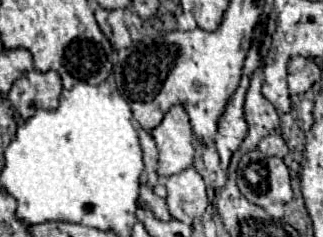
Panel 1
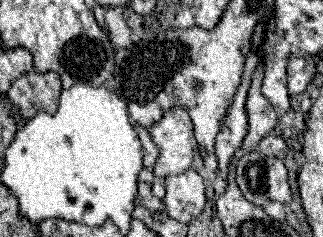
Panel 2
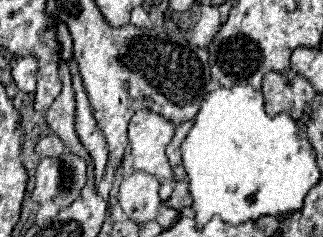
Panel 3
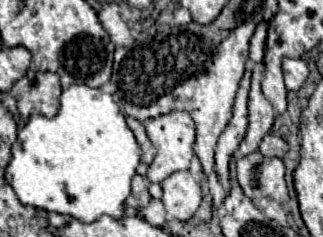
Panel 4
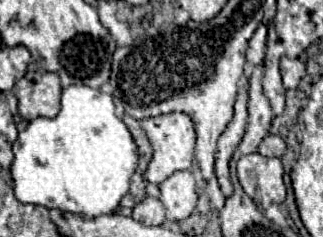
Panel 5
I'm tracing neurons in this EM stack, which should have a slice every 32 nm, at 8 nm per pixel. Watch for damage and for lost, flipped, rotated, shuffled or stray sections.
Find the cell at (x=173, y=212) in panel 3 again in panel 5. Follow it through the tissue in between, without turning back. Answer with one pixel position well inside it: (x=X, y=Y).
(x=150, y=211)

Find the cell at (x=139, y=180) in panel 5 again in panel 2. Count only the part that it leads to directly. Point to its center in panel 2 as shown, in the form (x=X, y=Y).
(x=145, y=198)

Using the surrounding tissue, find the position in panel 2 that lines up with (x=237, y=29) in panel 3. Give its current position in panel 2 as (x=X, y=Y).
(x=85, y=29)

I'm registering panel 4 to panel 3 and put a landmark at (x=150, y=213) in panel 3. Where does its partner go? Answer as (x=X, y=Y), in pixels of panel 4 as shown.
(x=172, y=213)

